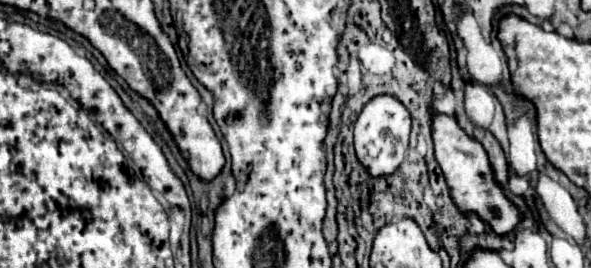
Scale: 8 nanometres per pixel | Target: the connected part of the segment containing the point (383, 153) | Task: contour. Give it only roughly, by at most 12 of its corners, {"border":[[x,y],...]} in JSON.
{"border":[[398,97],[368,101],[354,147],[368,171],[396,171],[410,113]]}

